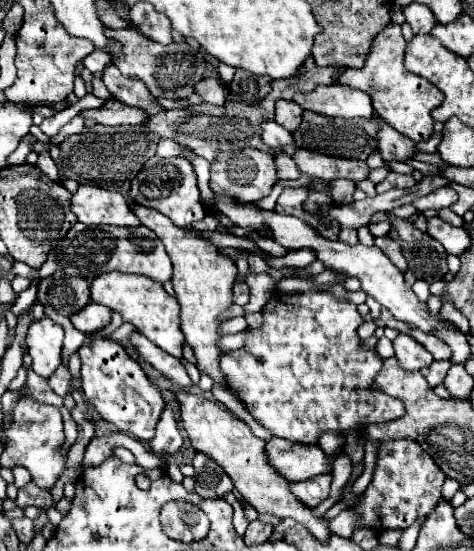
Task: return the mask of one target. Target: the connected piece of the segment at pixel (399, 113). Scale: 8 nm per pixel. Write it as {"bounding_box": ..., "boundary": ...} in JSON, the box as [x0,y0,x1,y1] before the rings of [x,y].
{"bounding_box":[339,22,443,142],"boundary":[[[391,22],[387,30],[383,30],[383,34],[375,38],[375,46],[367,56],[365,66],[347,68],[343,78],[339,78],[339,84],[371,94],[373,108],[379,118],[383,118],[389,126],[393,126],[397,132],[411,138],[413,142],[421,142],[421,140],[429,140],[433,134],[435,120],[431,116],[431,110],[443,102],[443,92],[435,88],[429,80],[405,70],[403,66],[405,46],[407,46],[407,40],[401,34],[401,26]]]}

